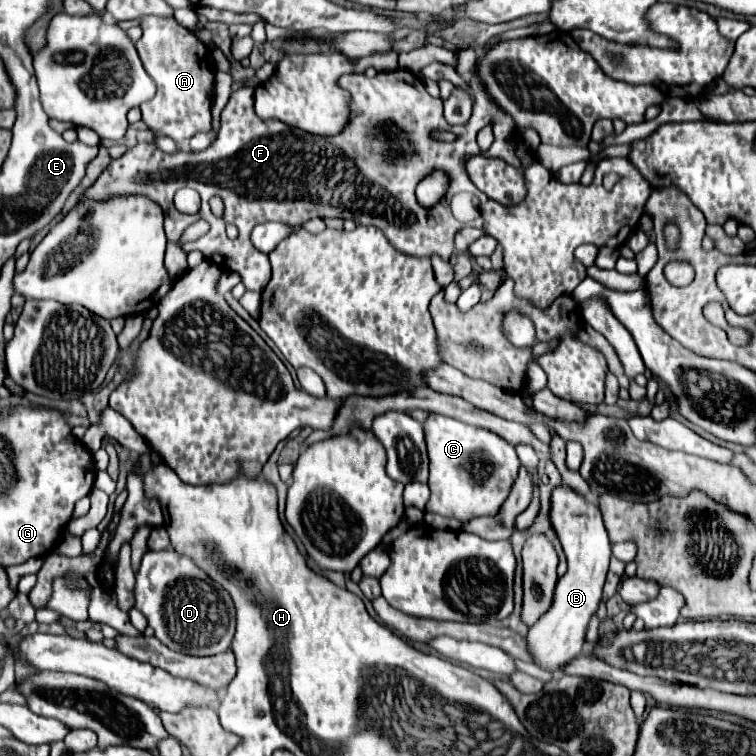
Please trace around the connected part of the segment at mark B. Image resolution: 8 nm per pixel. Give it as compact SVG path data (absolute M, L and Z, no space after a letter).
M559 486L553 490L551 522L563 544L569 568L561 576L561 582L557 582L553 606L529 628L527 642L537 666L549 672L557 672L565 662L573 660L583 648L589 620L601 604L603 582L611 558L611 542L603 526L599 508L587 502L583 496L569 490L567 486Z

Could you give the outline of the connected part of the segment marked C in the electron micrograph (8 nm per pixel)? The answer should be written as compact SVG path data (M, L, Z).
M431 414L427 418L425 440L431 460L431 500L427 502L427 510L457 520L495 514L509 496L509 490L521 468L521 460L515 448L489 430L475 428L441 414Z

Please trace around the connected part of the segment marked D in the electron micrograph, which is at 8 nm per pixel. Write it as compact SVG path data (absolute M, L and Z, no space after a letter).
M149 550L135 574L135 608L155 630L155 638L167 648L193 654L213 656L227 652L235 634L235 606L229 592L201 570L191 558L169 550Z

